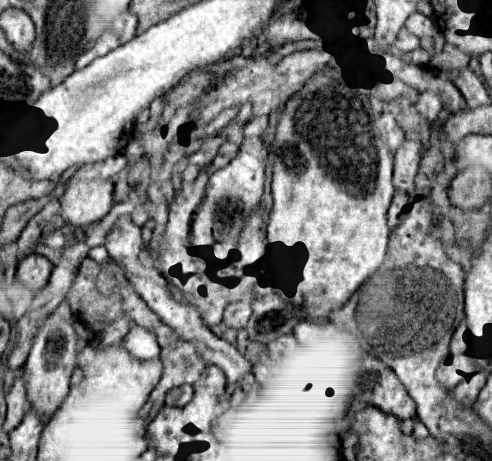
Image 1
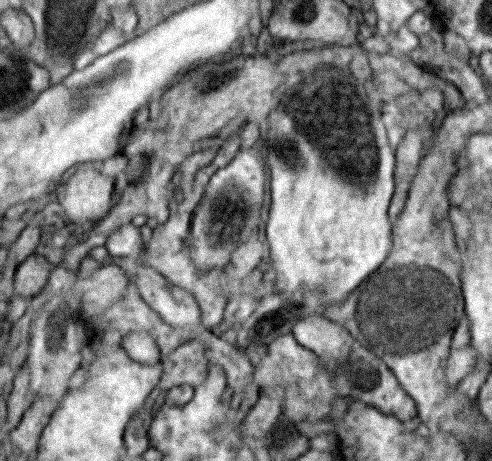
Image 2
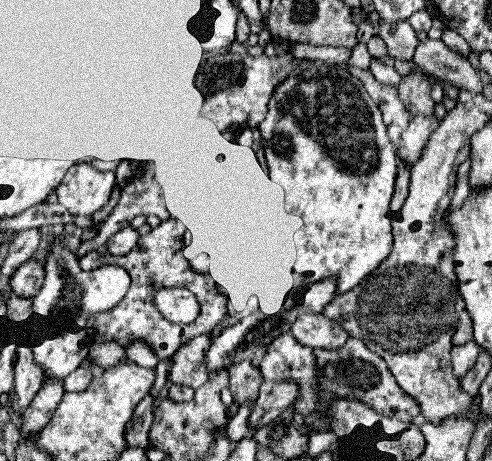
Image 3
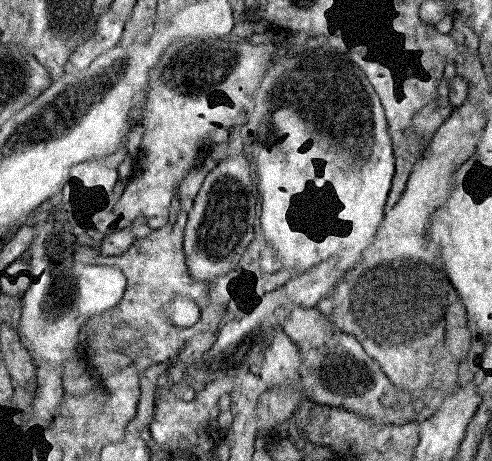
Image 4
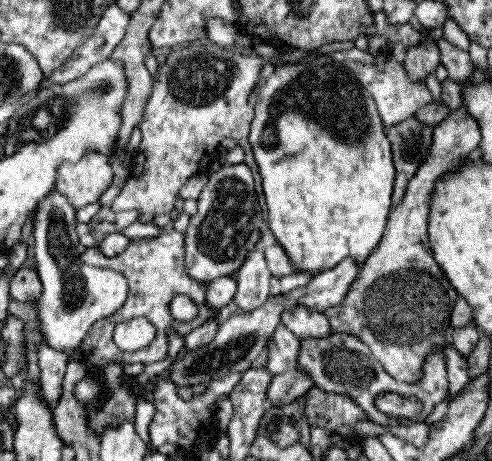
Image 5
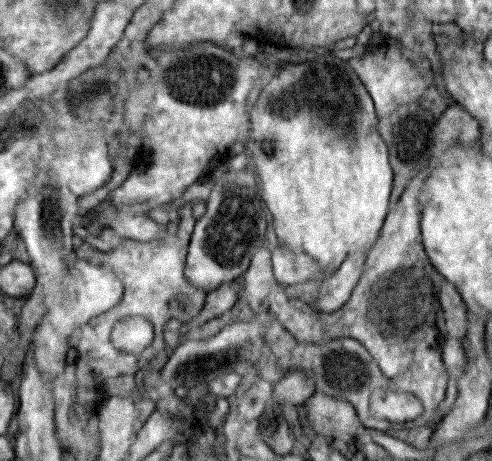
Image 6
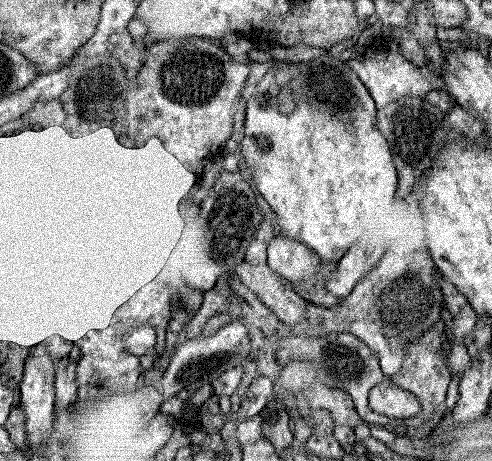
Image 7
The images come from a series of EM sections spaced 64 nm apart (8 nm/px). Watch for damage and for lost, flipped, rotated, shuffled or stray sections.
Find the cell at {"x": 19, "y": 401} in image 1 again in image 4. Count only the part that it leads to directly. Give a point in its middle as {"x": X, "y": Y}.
{"x": 17, "y": 362}

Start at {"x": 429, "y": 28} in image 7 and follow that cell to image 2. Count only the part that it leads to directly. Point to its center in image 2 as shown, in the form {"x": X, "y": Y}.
{"x": 414, "y": 112}

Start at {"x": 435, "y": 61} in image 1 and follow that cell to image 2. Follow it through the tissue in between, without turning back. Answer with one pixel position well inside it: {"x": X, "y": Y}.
{"x": 454, "y": 46}

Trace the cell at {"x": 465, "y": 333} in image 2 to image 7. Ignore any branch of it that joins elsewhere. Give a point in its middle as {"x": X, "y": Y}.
{"x": 454, "y": 299}

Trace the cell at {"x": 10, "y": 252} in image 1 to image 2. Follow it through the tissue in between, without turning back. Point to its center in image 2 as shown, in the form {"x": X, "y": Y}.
{"x": 5, "y": 290}

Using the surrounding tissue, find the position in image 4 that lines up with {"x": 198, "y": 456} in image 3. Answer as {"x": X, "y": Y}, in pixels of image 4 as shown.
{"x": 198, "y": 457}

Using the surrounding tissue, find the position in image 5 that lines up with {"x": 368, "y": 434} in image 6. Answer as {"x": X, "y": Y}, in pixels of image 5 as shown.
{"x": 367, "y": 428}

